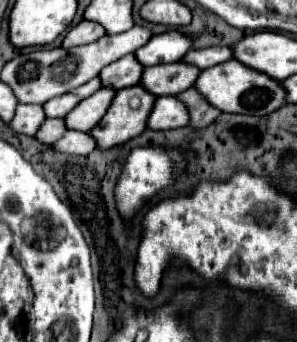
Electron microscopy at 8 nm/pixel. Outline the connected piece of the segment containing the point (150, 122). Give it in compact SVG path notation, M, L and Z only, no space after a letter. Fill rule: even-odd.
M157 98L147 118L147 130L183 128L189 122L189 112L177 98Z

